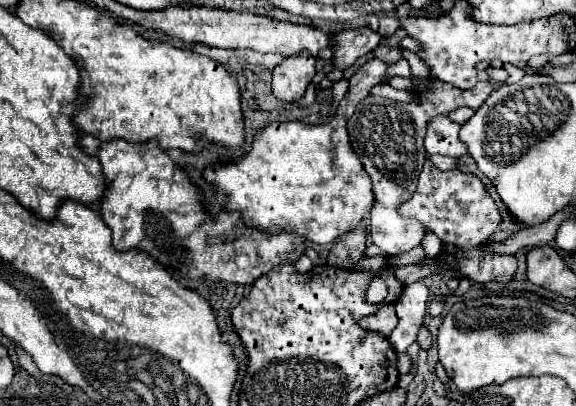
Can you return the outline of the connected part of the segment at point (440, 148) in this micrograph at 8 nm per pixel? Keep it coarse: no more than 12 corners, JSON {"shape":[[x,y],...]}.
{"shape":[[447,115],[427,127],[427,155],[467,154],[459,127]]}

